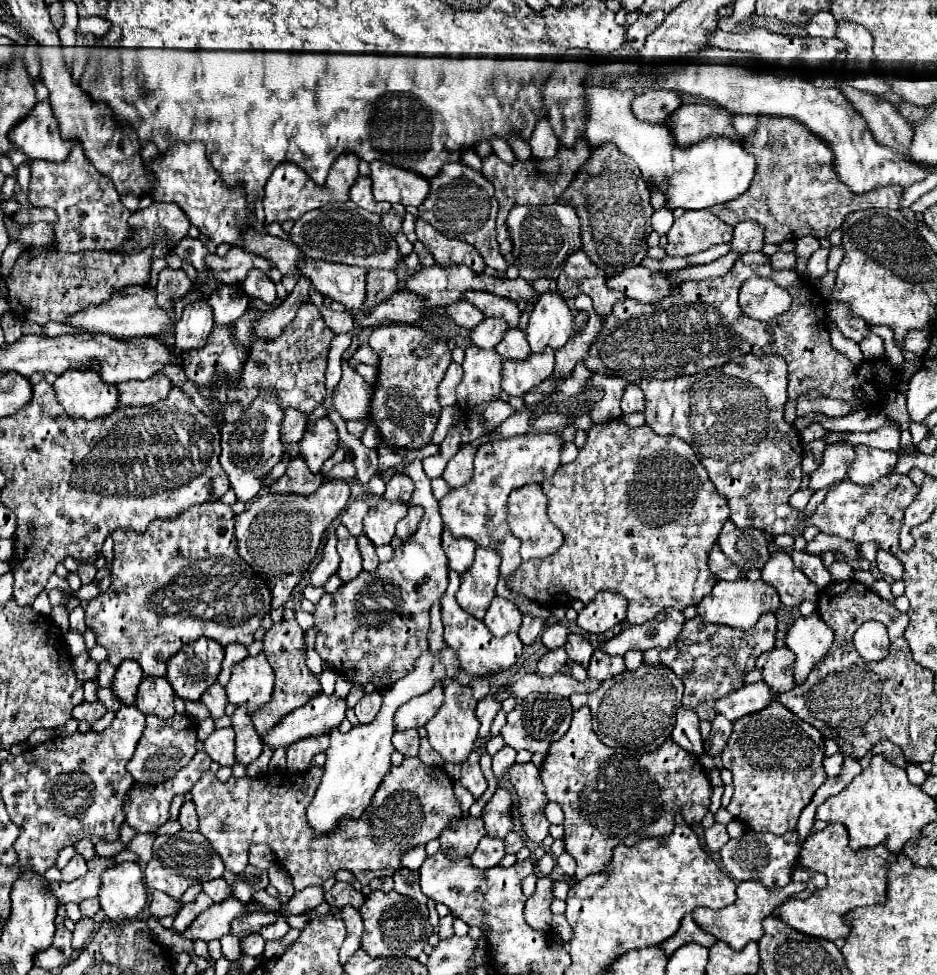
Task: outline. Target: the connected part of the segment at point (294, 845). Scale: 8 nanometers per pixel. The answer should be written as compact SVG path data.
M418 757L405 758L399 766L392 765L389 775L379 785L377 793L371 799L371 805L363 811L359 819L341 819L335 831L317 835L315 829L307 823L305 809L313 801L313 795L319 787L325 767L311 767L303 773L267 773L261 777L231 777L227 783L221 783L211 771L205 771L201 779L193 785L191 795L199 813L199 831L209 839L215 851L221 855L225 867L235 875L249 863L249 845L265 843L271 847L279 865L285 867L293 879L295 891L301 891L309 885L321 885L339 869L351 871L361 885L369 885L375 877L391 877L401 867L401 857L405 851L419 843L435 839L451 817L461 815L461 805L453 795L453 783L449 775L439 767L429 767Z

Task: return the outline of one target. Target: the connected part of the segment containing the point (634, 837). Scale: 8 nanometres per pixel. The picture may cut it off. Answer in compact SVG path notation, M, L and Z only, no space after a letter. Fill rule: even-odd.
M581 707L573 713L573 721L569 731L555 743L541 765L541 779L545 785L545 795L549 801L561 805L565 813L565 851L575 857L575 881L585 879L591 873L601 873L611 863L611 851L615 845L633 847L641 839L661 839L667 837L669 831L675 827L675 813L681 811L687 825L699 825L705 813L709 811L709 797L711 797L711 783L707 779L705 769L701 767L699 759L679 747L671 737L657 751L641 753L635 747L607 747L599 741L599 737L591 729L591 713L589 707Z

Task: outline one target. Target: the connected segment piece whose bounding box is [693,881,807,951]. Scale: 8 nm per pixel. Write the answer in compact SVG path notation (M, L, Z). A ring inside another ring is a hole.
M743 881L737 885L737 899L735 903L723 907L723 909L707 909L707 907L699 907L693 911L693 919L701 925L701 929L709 931L711 935L715 935L719 941L725 941L727 945L731 945L733 949L743 949L749 941L759 941L763 935L763 919L777 907L781 905L785 899L789 899L791 895L803 891L807 887L807 883L795 883L791 881L785 887L775 887L775 889L767 889L765 885L761 885L759 881Z

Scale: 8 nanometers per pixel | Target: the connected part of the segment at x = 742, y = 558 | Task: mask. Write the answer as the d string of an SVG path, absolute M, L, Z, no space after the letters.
M731 519L725 521L719 539L717 539L721 551L743 571L749 569L763 569L769 561L769 541L765 537L765 531L745 527L739 529Z

